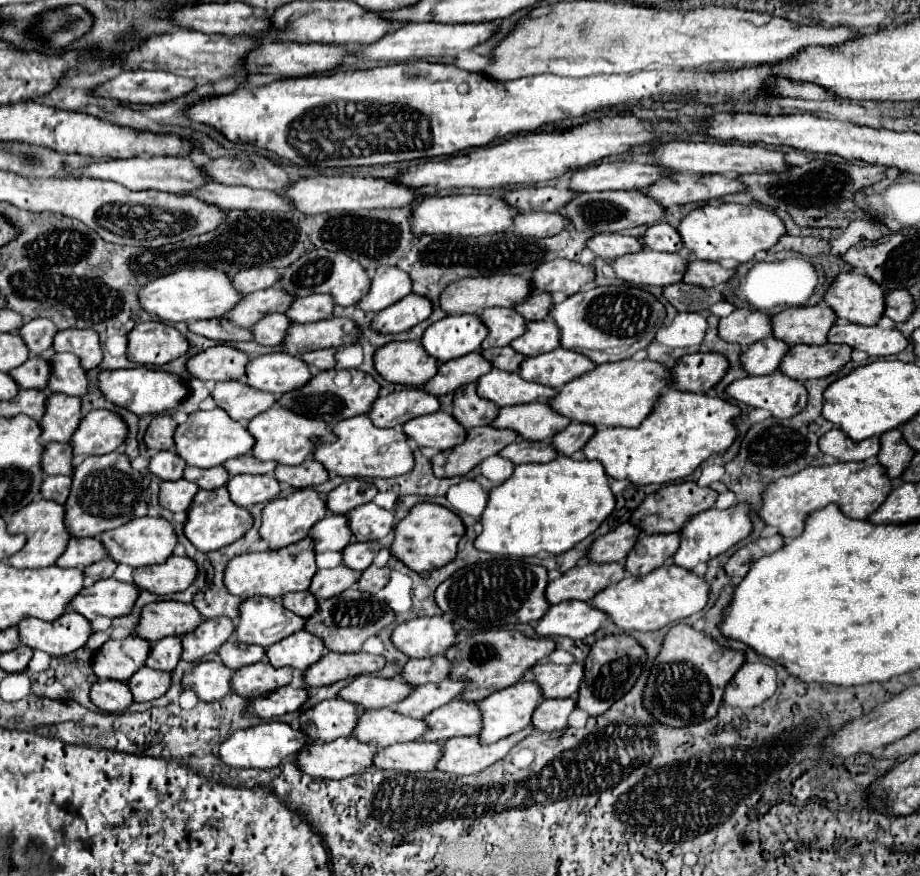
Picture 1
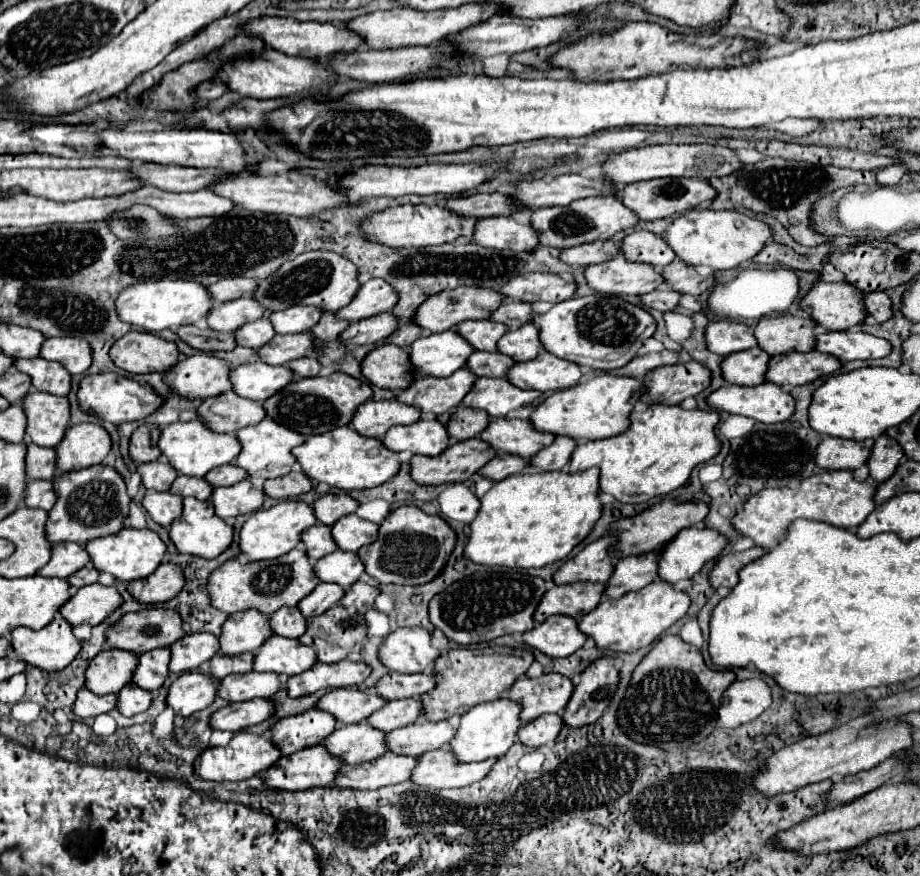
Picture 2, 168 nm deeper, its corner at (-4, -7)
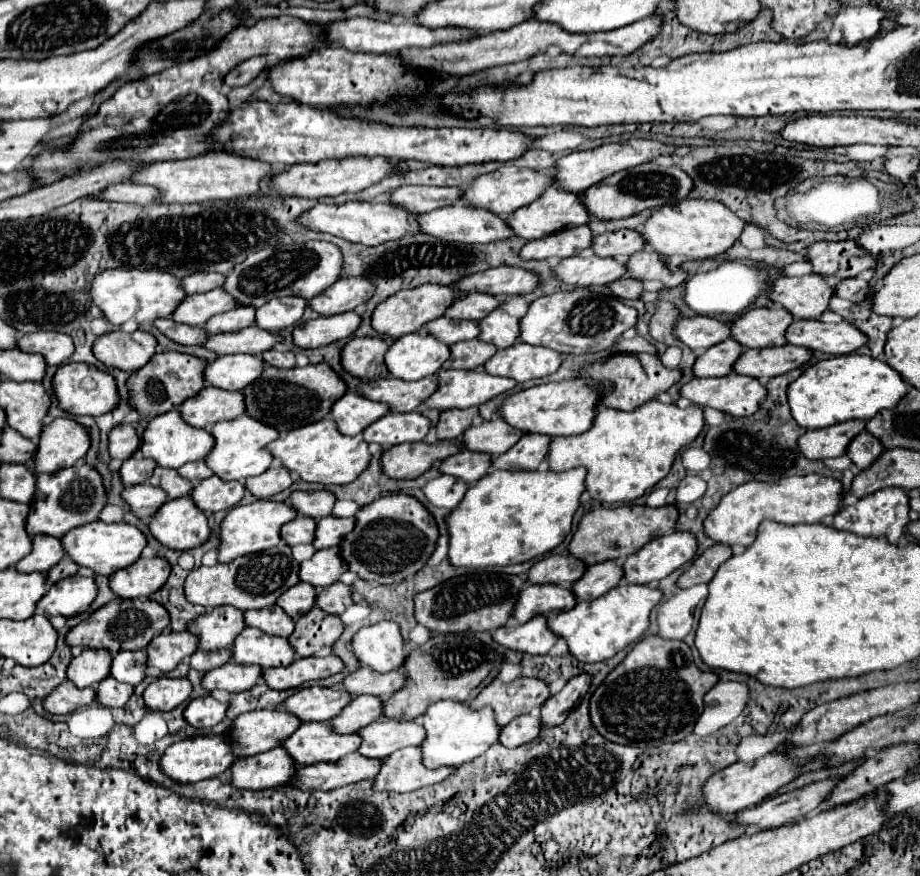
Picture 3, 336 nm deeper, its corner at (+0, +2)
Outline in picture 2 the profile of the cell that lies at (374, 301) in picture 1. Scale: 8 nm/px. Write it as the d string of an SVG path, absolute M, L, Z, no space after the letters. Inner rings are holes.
M372 278L360 286L360 290L356 292L356 296L348 306L336 312L336 318L358 322L368 316L376 316L392 310L396 302L398 302L398 294L394 292L394 288L390 288L390 284L386 284L384 280Z

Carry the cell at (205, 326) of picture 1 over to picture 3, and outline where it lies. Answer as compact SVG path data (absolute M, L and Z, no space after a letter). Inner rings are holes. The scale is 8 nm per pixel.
M164 317L164 319L156 319L154 327L160 329L166 337L170 337L176 343L182 345L202 345L202 339L206 339L206 331L200 327L190 327L184 323L174 321L172 317Z

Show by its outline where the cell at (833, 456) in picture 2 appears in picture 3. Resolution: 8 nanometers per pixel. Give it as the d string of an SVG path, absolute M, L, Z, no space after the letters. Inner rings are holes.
M864 421L836 423L834 427L826 427L822 431L806 431L798 445L808 459L828 459L844 455L852 439L866 427Z

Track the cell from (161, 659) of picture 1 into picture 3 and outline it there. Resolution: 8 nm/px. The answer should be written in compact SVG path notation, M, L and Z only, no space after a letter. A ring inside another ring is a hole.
M120 651L112 659L110 675L120 683L142 683L146 677L146 651Z

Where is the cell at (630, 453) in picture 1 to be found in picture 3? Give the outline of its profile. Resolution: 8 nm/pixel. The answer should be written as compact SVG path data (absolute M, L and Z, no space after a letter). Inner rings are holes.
M652 399L642 407L626 413L610 407L600 407L594 427L574 437L552 439L548 461L552 471L570 467L586 467L586 491L600 501L634 501L654 489L672 469L680 449L688 447L704 429L702 407L690 405L680 409L676 403Z

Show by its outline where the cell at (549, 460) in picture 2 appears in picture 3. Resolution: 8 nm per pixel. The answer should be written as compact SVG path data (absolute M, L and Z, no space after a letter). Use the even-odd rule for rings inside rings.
M524 435L512 449L492 459L492 467L496 469L526 469L534 471L540 467L540 463L546 459L550 451L552 439L548 435Z

